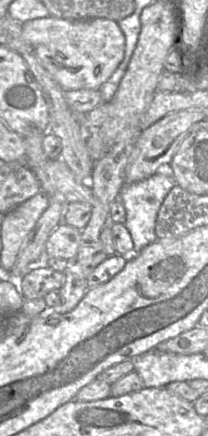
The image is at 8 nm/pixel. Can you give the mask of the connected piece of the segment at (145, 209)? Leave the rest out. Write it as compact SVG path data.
M163 164L154 175L133 183L125 183L122 187L119 199L126 210L125 226L130 232L134 243L134 252L140 252L147 245L157 241L156 219L158 211L170 190L176 185L172 168L169 164Z

